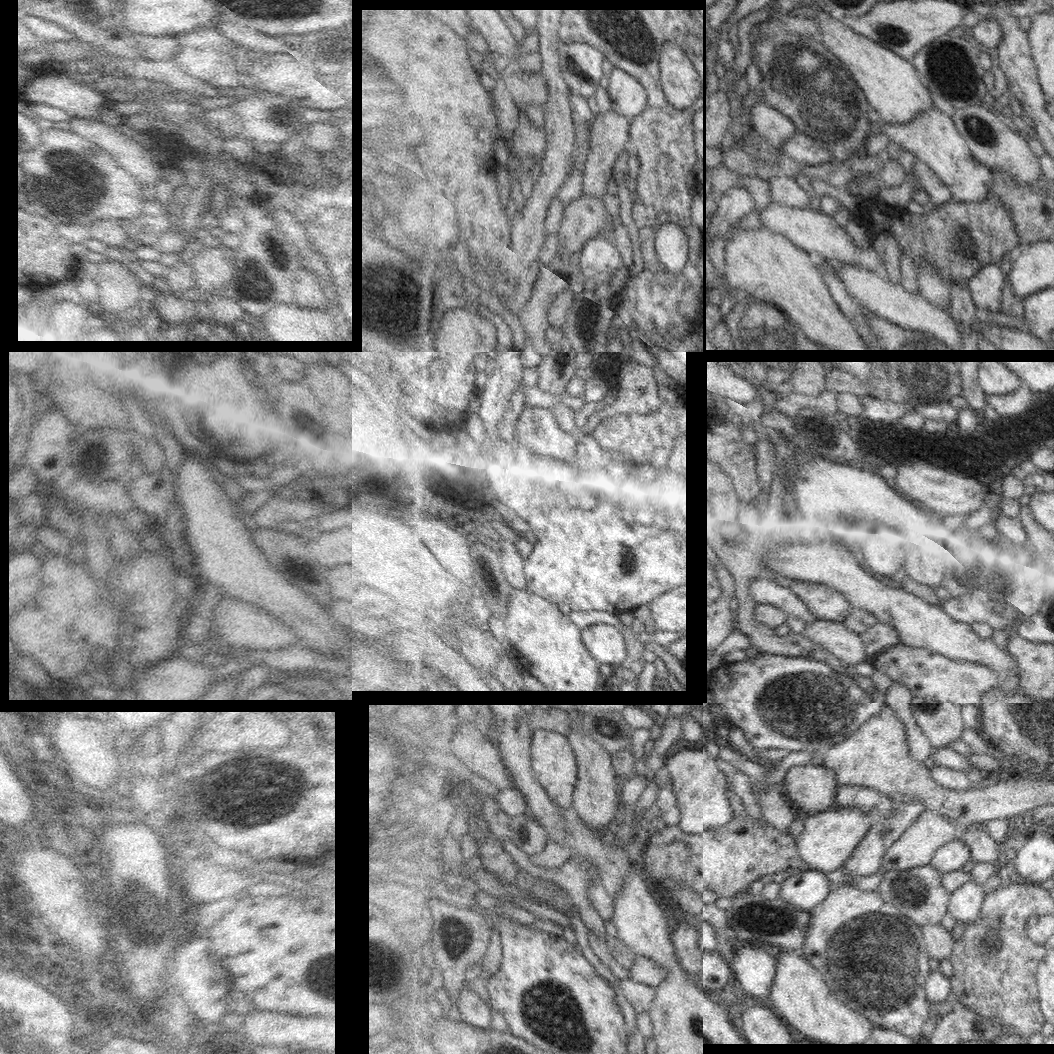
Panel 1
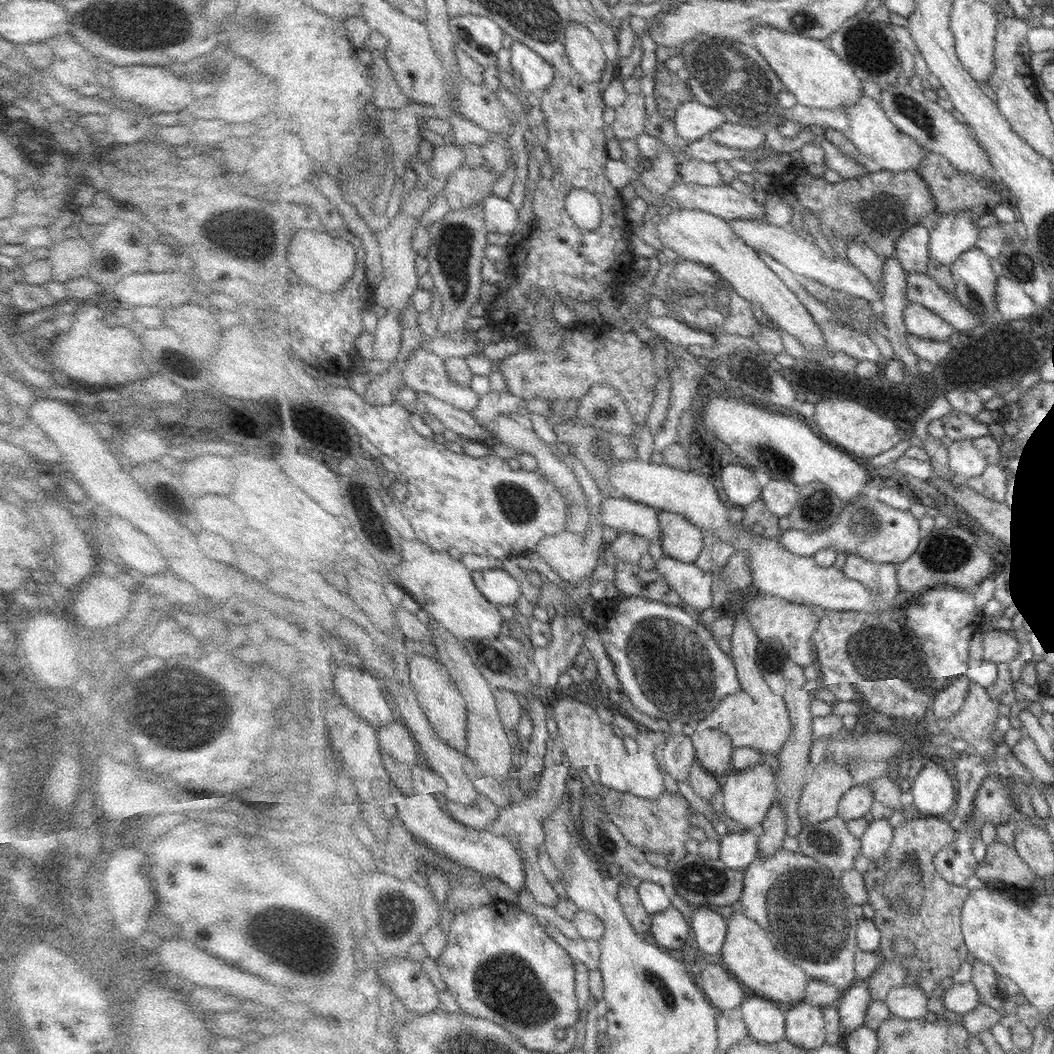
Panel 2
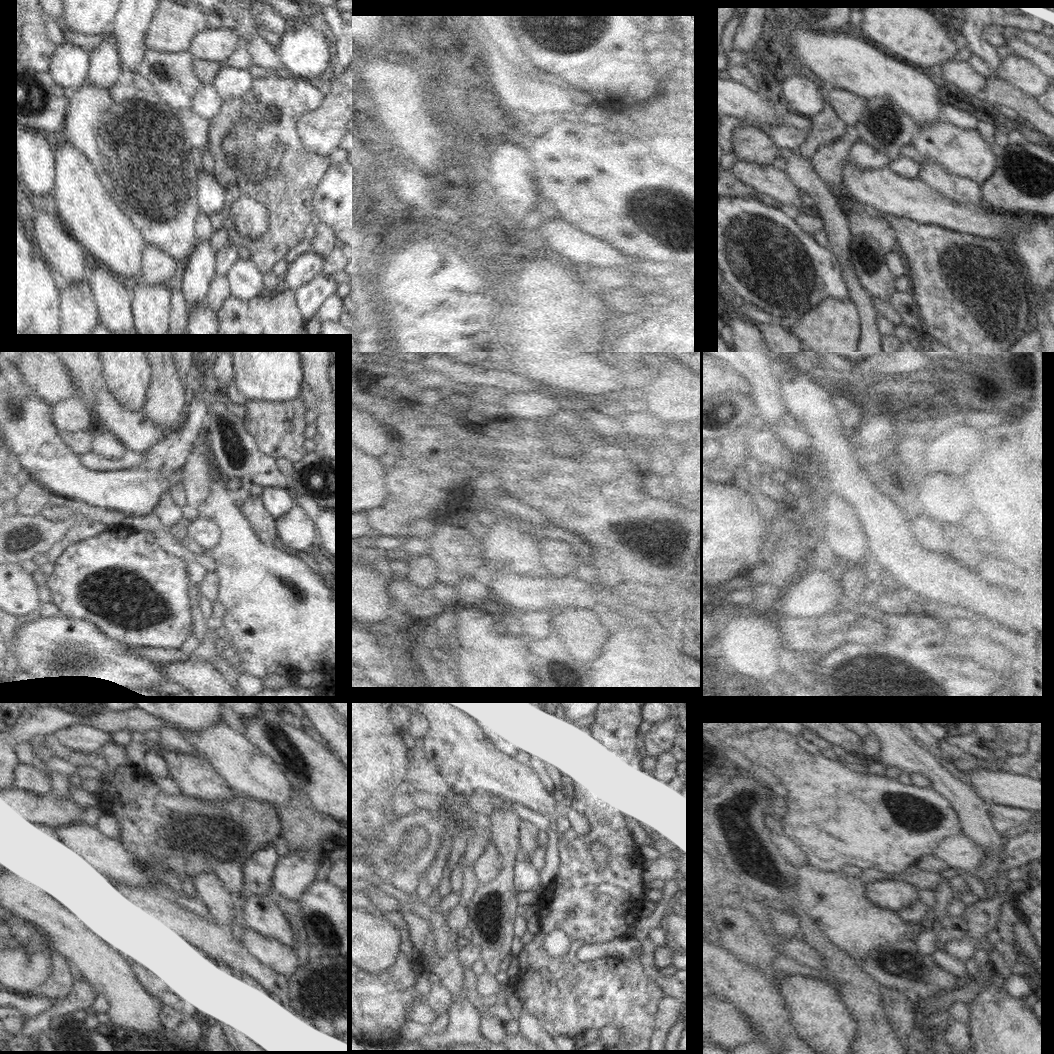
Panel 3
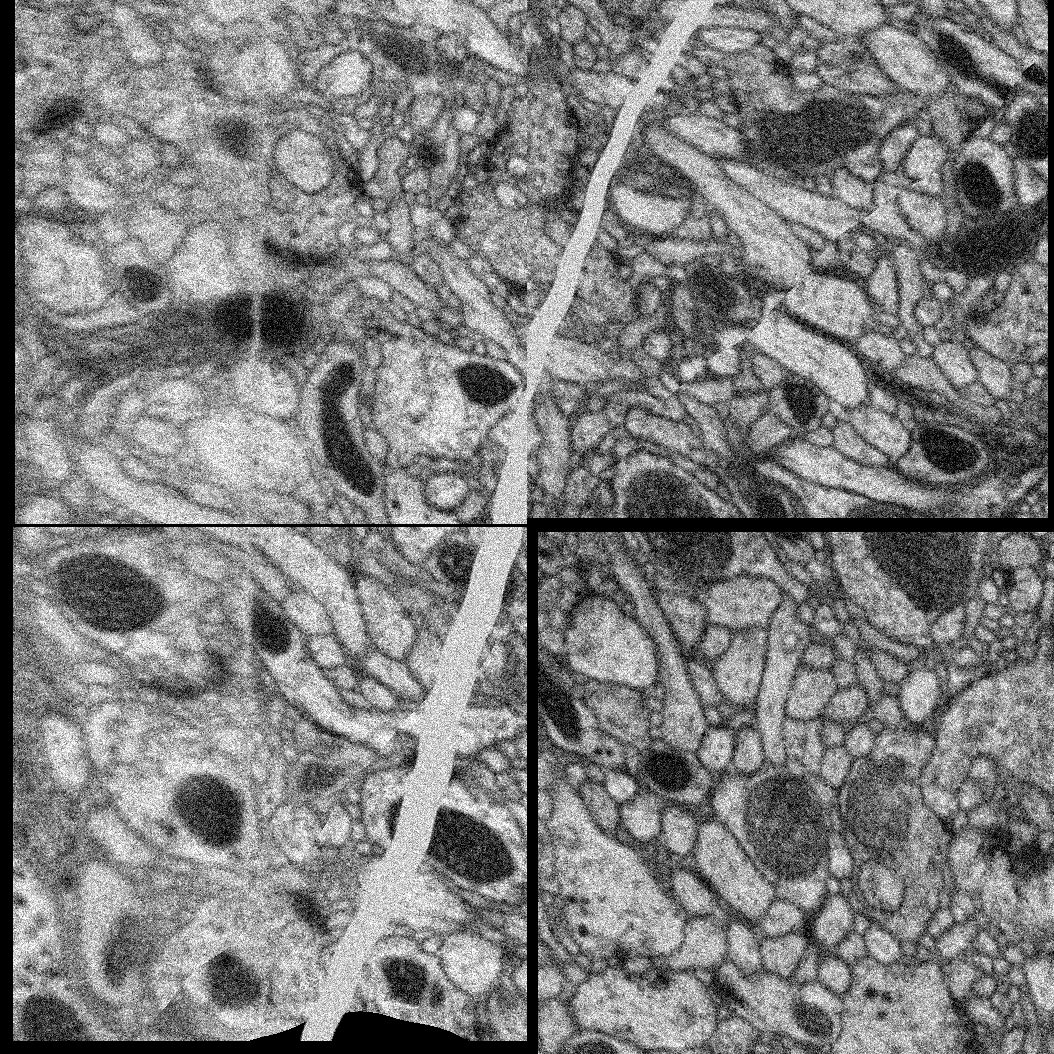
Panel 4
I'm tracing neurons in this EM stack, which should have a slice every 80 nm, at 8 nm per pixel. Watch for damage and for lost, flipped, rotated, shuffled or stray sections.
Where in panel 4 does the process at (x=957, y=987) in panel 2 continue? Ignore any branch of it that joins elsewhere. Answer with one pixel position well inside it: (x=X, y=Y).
(x=957, y=942)

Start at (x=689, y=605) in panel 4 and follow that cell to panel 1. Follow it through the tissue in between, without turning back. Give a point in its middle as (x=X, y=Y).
(x=811, y=787)

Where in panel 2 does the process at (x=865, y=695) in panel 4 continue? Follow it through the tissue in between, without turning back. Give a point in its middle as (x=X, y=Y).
(x=858, y=802)

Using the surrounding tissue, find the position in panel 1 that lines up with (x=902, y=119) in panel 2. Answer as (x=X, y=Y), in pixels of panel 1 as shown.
(x=984, y=148)

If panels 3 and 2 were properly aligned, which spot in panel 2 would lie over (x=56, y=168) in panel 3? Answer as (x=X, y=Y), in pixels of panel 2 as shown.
(x=730, y=934)

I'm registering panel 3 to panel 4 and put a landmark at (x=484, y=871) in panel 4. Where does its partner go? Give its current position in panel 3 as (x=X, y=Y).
(x=145, y=621)

